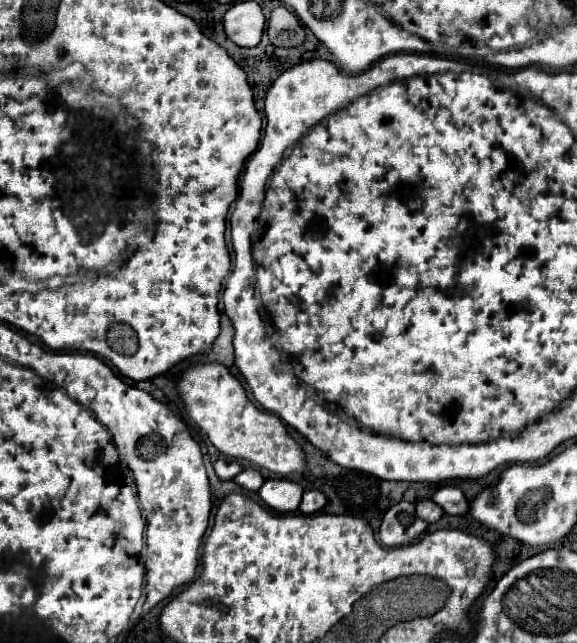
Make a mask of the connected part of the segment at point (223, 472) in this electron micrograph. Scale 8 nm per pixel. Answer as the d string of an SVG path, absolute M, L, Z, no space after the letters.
M218 460L218 462L214 464L214 470L216 470L218 478L222 478L222 480L232 480L232 478L242 470L242 468L240 468L240 464L236 464L236 462Z

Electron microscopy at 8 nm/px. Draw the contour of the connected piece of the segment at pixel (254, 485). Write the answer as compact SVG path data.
M242 470L236 478L234 478L236 484L240 484L242 488L250 490L250 492L258 492L260 486L264 484L264 478L258 470Z

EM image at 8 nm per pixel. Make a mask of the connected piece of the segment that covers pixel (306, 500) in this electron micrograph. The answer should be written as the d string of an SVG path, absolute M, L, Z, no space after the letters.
M310 490L310 492L304 492L302 496L302 504L300 504L300 512L302 514L314 514L314 512L320 512L326 504L326 496L318 490Z

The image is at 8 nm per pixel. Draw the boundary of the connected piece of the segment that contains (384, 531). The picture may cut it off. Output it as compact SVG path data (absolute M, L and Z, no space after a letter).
M398 502L384 514L378 538L386 548L406 546L418 538L426 526L428 524L416 516L412 502Z

